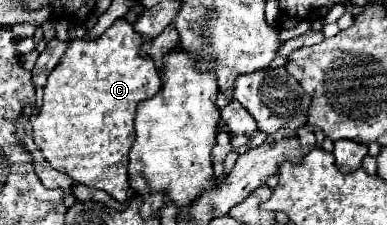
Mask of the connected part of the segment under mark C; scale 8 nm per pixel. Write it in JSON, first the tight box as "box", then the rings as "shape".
{"box":[33,19,161,203],"shape":[[[117,19],[103,35],[97,39],[73,39],[59,65],[49,73],[47,85],[43,87],[43,105],[33,113],[33,139],[35,145],[43,151],[45,159],[53,169],[67,173],[75,183],[87,187],[103,189],[113,199],[125,203],[129,197],[129,175],[127,175],[127,153],[135,141],[135,107],[139,101],[151,99],[155,91],[161,89],[159,73],[153,59],[139,53],[141,35],[133,29],[127,19]]]}

